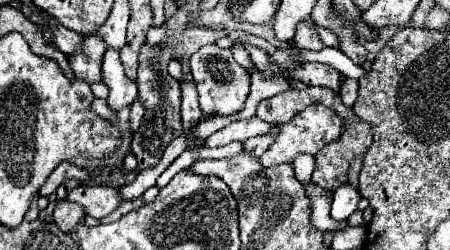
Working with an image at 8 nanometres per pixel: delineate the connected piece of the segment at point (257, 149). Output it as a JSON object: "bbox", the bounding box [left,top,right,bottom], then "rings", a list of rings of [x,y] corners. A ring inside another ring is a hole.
{"bbox":[242,129,278,157],"rings":[[[274,129],[270,135],[262,135],[262,137],[254,137],[254,139],[246,139],[242,151],[248,151],[248,153],[252,153],[254,157],[260,157],[260,155],[266,151],[266,147],[270,145],[270,139],[274,139],[276,133],[278,133],[278,131]]]}

